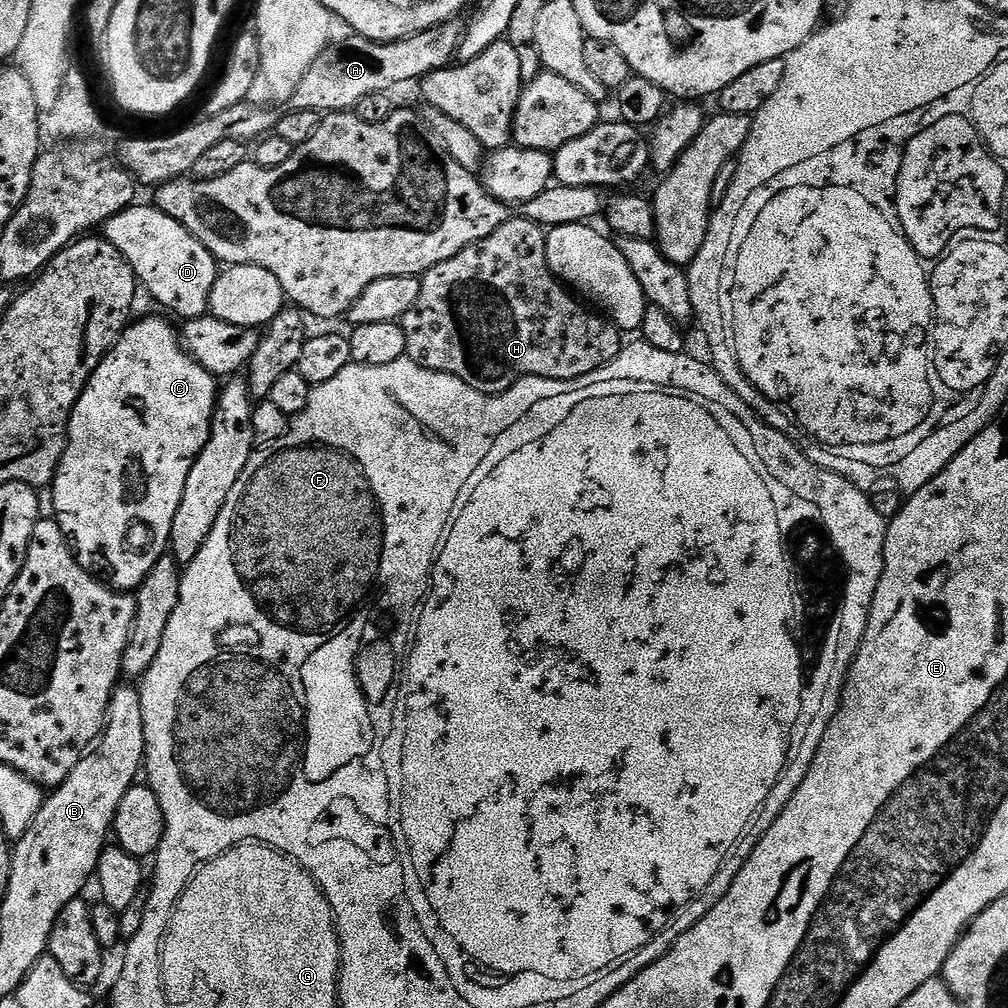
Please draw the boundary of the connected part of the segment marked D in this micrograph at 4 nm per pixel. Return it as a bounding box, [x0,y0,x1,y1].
[102,206,218,321]

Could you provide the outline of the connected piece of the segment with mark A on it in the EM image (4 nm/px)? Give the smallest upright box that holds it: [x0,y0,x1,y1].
[290,19,465,114]

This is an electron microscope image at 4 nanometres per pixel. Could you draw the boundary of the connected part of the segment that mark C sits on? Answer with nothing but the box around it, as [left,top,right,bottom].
[50,318,218,594]

